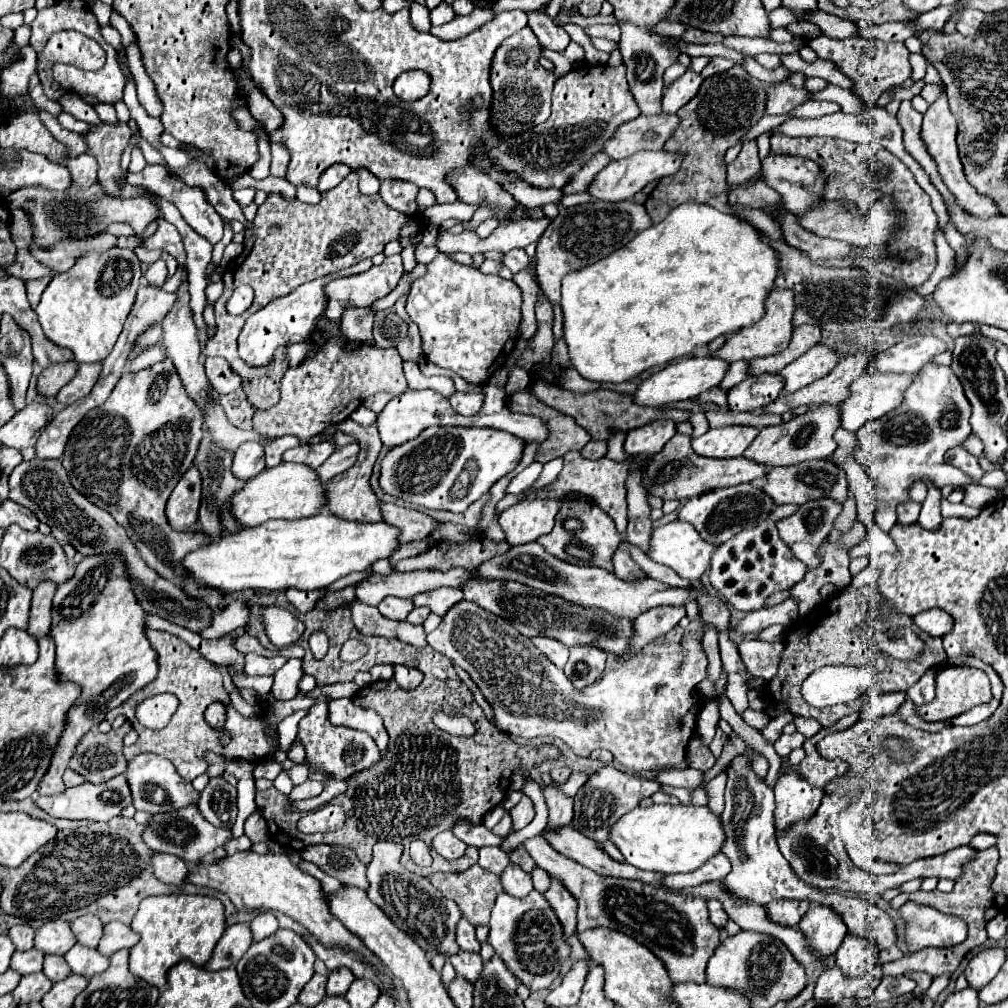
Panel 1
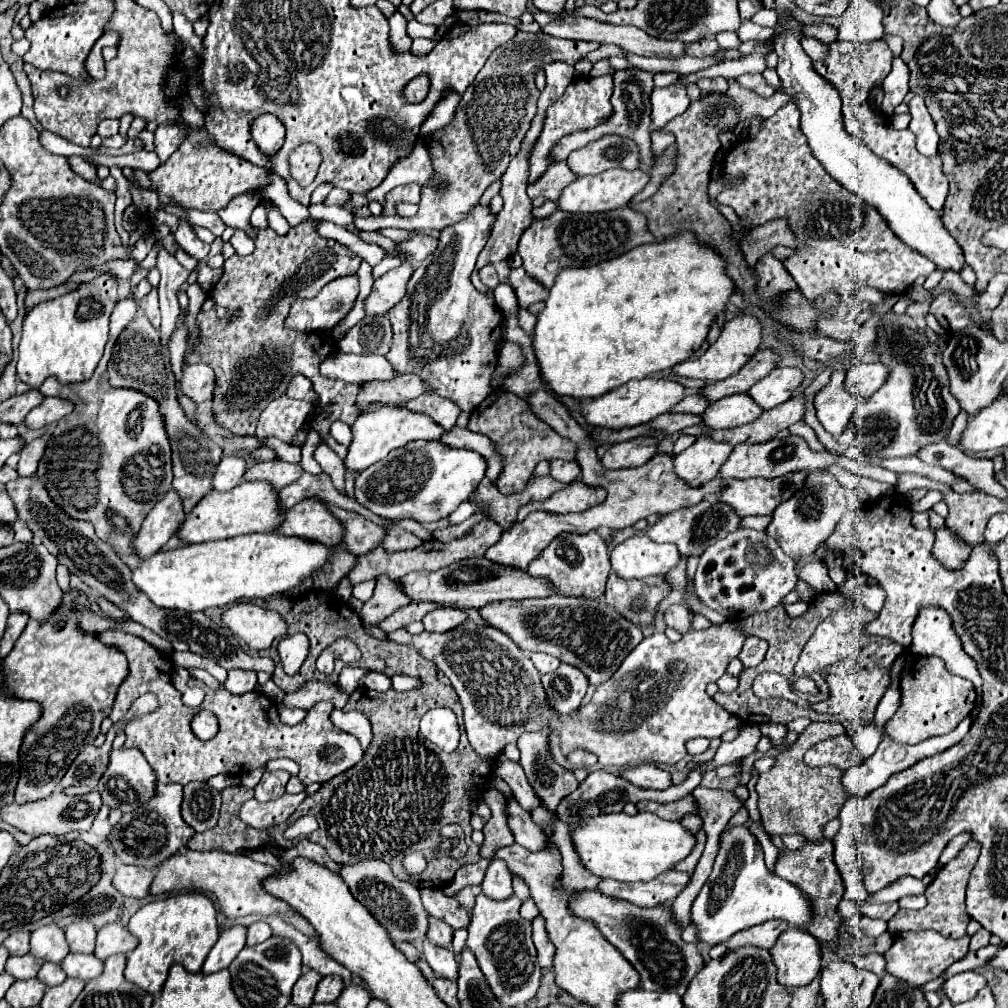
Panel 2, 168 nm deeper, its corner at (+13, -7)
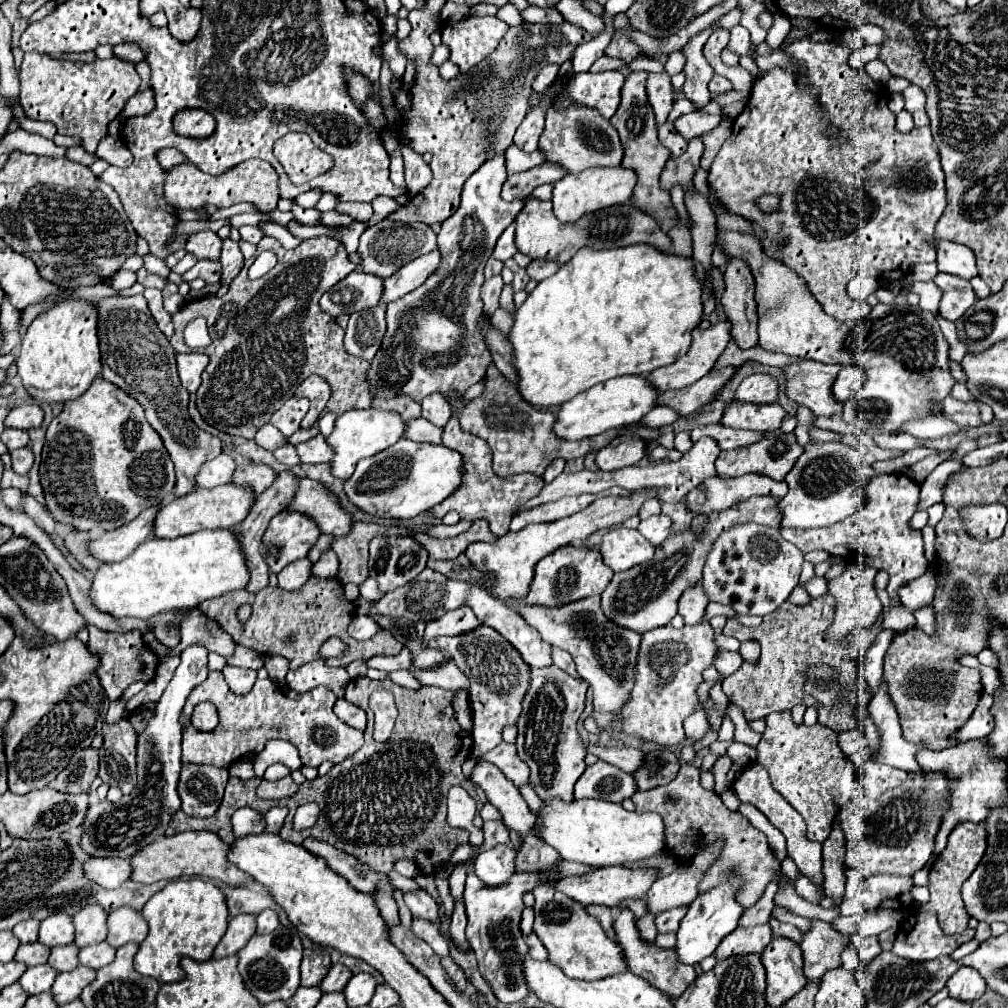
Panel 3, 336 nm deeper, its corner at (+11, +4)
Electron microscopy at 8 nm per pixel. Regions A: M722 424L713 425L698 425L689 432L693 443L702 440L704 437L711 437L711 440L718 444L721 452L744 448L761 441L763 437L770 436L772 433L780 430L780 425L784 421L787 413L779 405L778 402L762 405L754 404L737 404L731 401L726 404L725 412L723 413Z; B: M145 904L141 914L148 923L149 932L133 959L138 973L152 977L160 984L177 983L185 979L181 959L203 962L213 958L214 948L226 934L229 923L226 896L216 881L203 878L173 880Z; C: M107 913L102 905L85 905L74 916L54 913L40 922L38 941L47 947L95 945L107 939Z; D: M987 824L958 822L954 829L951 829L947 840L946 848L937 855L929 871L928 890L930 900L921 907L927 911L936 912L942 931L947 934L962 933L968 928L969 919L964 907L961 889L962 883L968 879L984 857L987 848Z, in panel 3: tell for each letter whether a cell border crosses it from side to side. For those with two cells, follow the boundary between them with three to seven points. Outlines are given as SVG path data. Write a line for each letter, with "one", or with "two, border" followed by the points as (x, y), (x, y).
A: two, border (722, 424), (732, 428), (760, 432), (764, 436)
B: one
C: two, border (73, 916), (74, 930), (74, 943)
D: one

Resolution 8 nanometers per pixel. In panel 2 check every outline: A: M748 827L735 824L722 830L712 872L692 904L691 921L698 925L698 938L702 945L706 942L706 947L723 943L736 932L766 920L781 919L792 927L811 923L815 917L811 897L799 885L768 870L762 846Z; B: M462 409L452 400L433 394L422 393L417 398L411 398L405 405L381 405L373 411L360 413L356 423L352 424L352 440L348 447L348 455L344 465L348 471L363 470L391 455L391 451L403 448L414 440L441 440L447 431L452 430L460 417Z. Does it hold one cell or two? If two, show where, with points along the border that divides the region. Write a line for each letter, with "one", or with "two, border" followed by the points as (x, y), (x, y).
A: one
B: two, border (404, 406), (414, 411), (426, 412), (447, 430)

